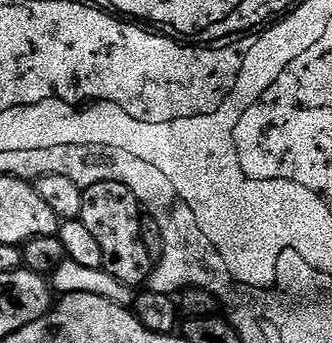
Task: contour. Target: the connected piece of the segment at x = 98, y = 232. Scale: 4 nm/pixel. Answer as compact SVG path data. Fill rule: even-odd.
M97 182L91 186L85 187L82 191L84 204L80 207L80 221L84 228L100 244L100 252L104 256L102 261L102 270L110 273L116 281L122 286L138 286L149 283L150 274L156 265L155 259L151 258L148 248L144 248L144 240L140 232L140 224L144 217L144 211L138 202L136 196L124 186L124 184L114 182Z

